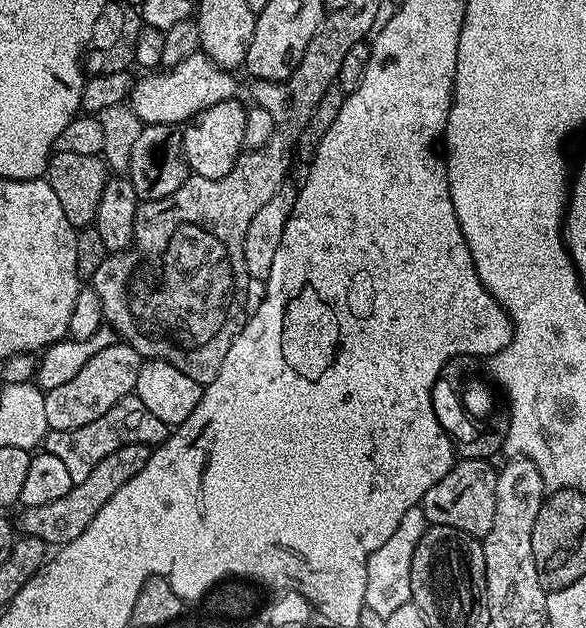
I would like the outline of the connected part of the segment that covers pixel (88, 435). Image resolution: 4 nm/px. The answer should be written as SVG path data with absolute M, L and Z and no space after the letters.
M137 395L121 398L101 418L93 418L93 422L85 422L85 426L77 426L73 430L51 430L47 433L45 441L45 450L49 454L57 454L61 458L61 463L69 470L69 478L72 484L85 482L89 474L93 474L93 466L101 462L101 458L109 458L113 450L121 450L121 446L130 444L145 444L148 446L158 446L167 439L169 427L165 422L161 422L141 402Z

